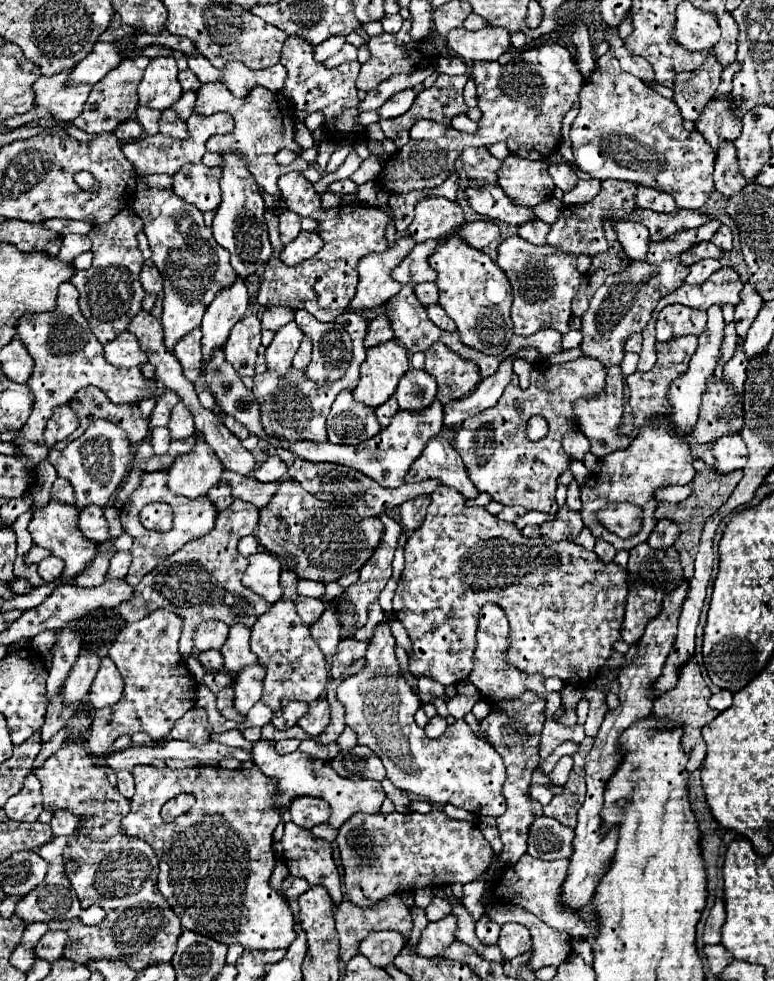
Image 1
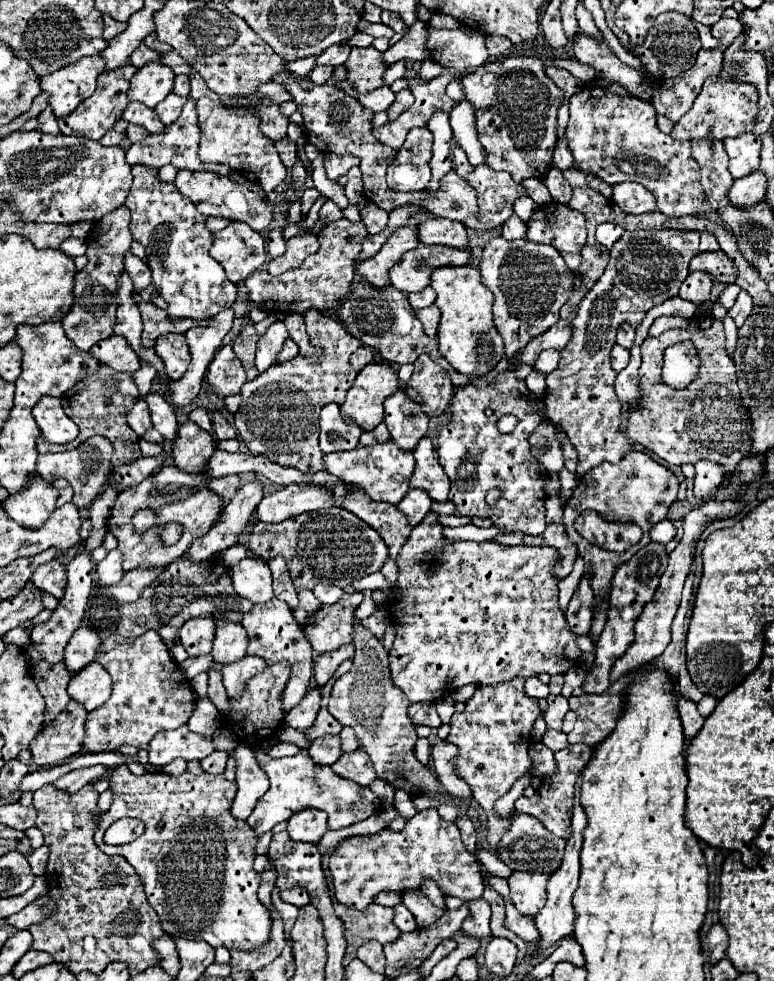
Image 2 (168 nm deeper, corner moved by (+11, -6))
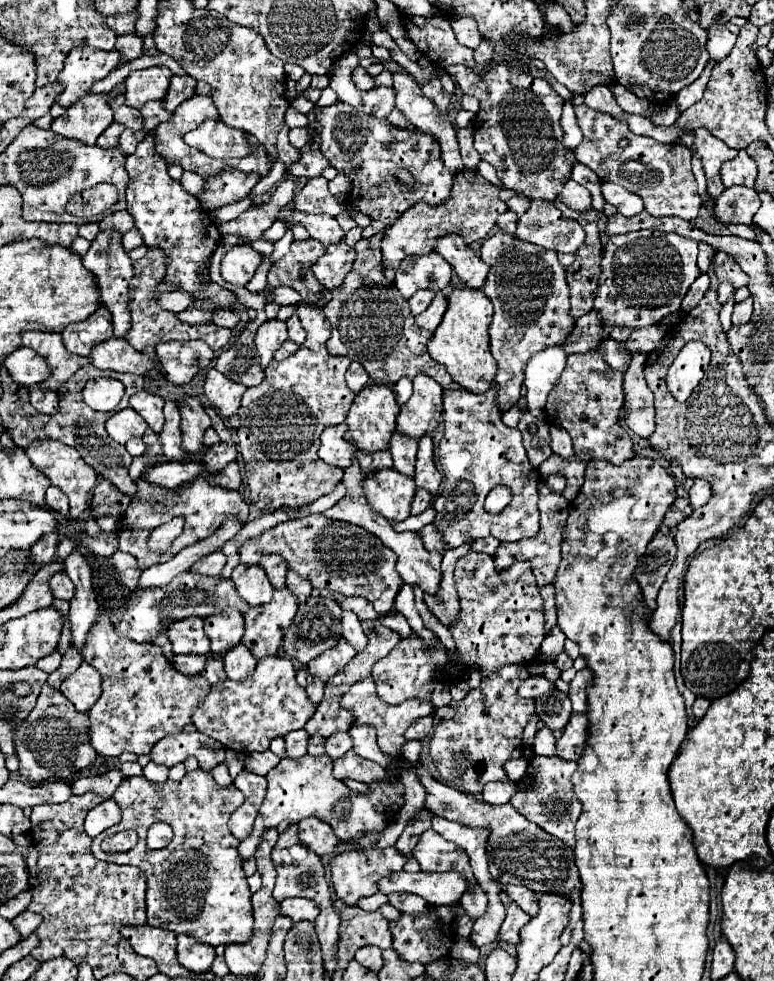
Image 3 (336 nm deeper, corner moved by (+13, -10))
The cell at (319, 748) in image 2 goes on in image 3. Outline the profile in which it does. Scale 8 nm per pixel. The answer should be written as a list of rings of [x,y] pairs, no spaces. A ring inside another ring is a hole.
[[[334,733],[326,739],[326,755],[332,759],[338,759],[346,755],[352,749],[352,737],[350,733]]]

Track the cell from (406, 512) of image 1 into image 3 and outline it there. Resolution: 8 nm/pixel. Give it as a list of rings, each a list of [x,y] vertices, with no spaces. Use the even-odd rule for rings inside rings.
[[[416,489],[414,501],[412,501],[412,515],[420,515],[424,509],[428,509],[432,503],[432,493],[426,489]]]

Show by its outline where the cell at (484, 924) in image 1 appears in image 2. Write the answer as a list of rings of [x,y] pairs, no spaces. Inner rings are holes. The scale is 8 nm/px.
[[[474,899],[470,903],[470,915],[464,921],[462,931],[474,939],[492,937],[490,933],[490,905],[484,899]]]

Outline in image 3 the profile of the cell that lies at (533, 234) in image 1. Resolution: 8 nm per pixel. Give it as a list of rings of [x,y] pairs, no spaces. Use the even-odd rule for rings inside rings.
[[[508,209],[506,213],[502,213],[502,215],[498,217],[498,227],[500,227],[502,231],[506,231],[506,233],[514,235],[514,227],[516,227],[516,219],[518,219],[518,215],[516,215],[516,213],[512,213],[512,211]]]

